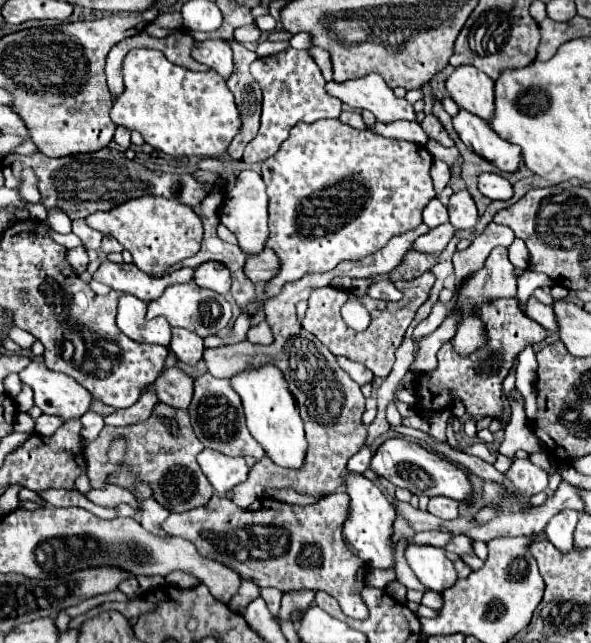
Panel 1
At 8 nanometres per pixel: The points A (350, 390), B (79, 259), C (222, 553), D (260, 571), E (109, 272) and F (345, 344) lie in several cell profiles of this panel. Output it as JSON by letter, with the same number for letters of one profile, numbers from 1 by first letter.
{"A":1,"B":2,"C":3,"D":3,"E":4,"F":5}

